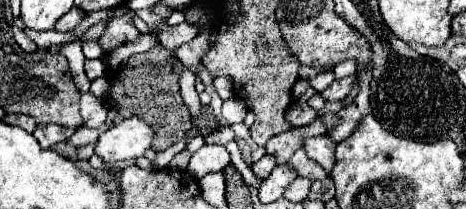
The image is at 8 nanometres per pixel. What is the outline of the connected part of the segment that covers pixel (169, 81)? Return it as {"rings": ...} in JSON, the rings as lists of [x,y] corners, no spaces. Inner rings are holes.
{"rings":[[[154,46],[144,54],[134,54],[128,60],[128,66],[116,76],[112,76],[112,88],[108,94],[108,104],[118,110],[114,122],[120,122],[128,116],[142,118],[148,126],[154,126],[154,150],[162,152],[182,140],[190,130],[191,115],[188,106],[182,102],[180,96],[180,72],[182,64],[162,46]]]}

